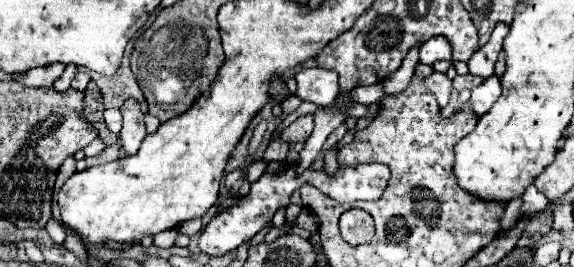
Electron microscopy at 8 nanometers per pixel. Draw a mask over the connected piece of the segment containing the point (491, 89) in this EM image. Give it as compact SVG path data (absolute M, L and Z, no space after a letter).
M490 76L478 88L472 90L470 104L474 106L474 112L482 116L486 110L490 110L490 106L498 100L498 96L500 96L500 80L498 76Z

